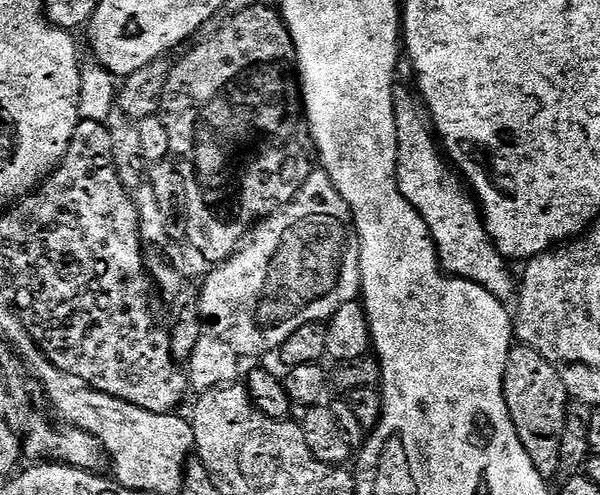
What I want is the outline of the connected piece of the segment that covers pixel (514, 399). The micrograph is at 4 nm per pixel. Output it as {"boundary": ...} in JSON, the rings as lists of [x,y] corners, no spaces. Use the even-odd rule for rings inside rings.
{"boundary":[[[523,346],[513,347],[504,371],[504,401],[508,407],[508,417],[528,455],[532,458],[555,457],[558,452],[557,440],[564,428],[566,413],[569,411],[567,408],[570,407],[559,371],[534,350]]]}

